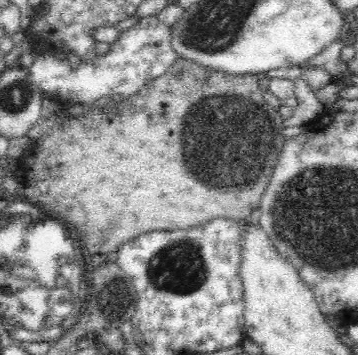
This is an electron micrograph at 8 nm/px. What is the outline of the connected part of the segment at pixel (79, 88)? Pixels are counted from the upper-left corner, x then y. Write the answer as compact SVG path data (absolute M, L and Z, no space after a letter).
M156 16L142 17L138 24L121 32L109 51L102 55L97 54L91 61L81 60L76 68L69 66L67 57L60 59L52 53L37 53L27 70L37 87L47 92L50 98L60 95L60 102L64 106L75 103L91 105L106 95L117 94L128 98L152 79L163 75L175 63L178 55L171 47L170 35L170 27L159 21Z

